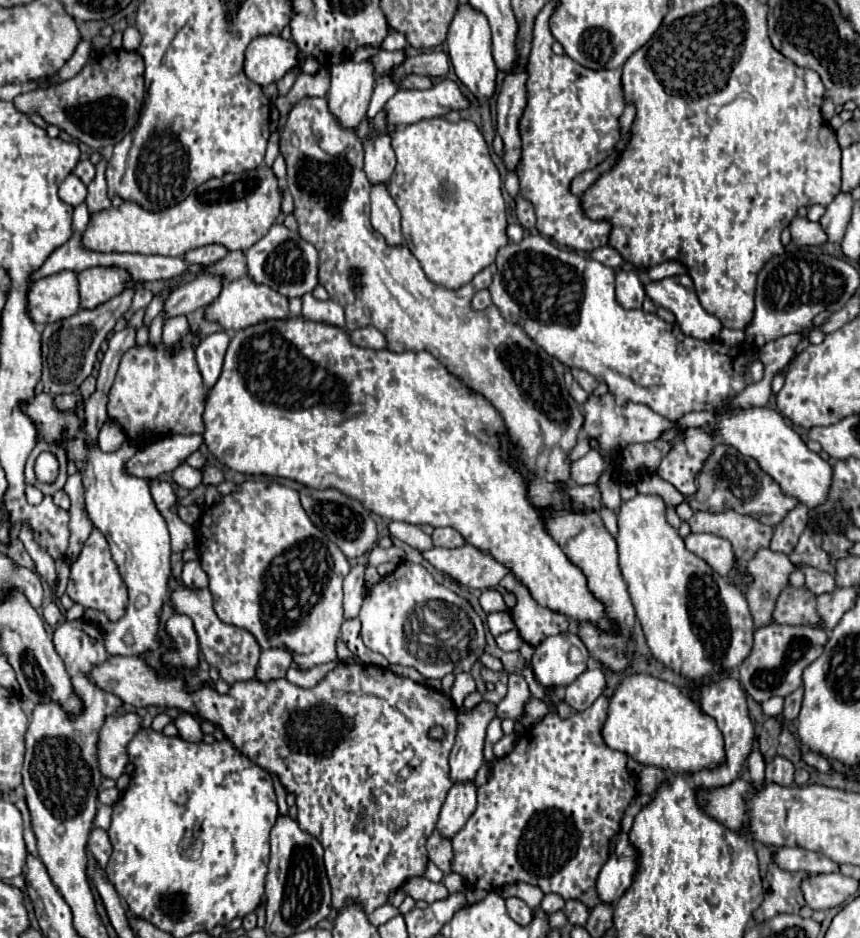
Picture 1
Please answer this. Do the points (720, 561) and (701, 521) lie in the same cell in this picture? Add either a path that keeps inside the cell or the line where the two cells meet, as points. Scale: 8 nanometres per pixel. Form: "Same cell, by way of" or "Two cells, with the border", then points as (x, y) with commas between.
Two cells, with the border (691, 532), (715, 534), (720, 538), (725, 538), (725, 541), (730, 542), (732, 545), (737, 561)

